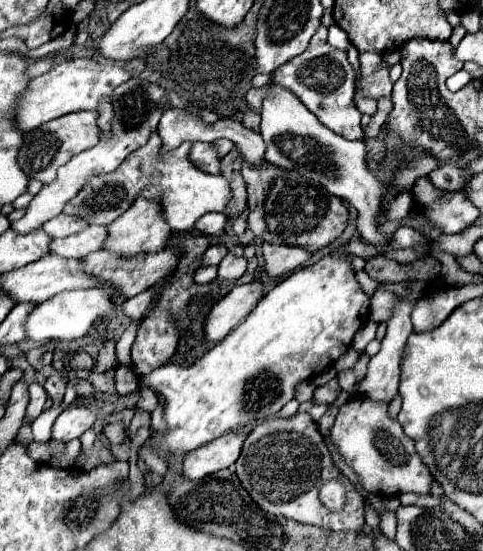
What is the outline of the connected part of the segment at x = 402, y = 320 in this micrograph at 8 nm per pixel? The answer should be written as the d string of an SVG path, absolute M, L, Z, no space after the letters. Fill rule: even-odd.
M399 298L399 304L395 306L393 316L387 322L387 334L381 342L381 350L377 352L377 356L373 356L369 360L369 370L367 370L367 376L359 384L359 392L365 394L373 402L391 402L397 396L397 384L399 384L399 374L401 374L401 368L399 368L401 366L401 354L403 354L403 346L405 346L409 334L413 332L411 318L409 318L413 306L415 306L415 302L407 302L407 300Z

